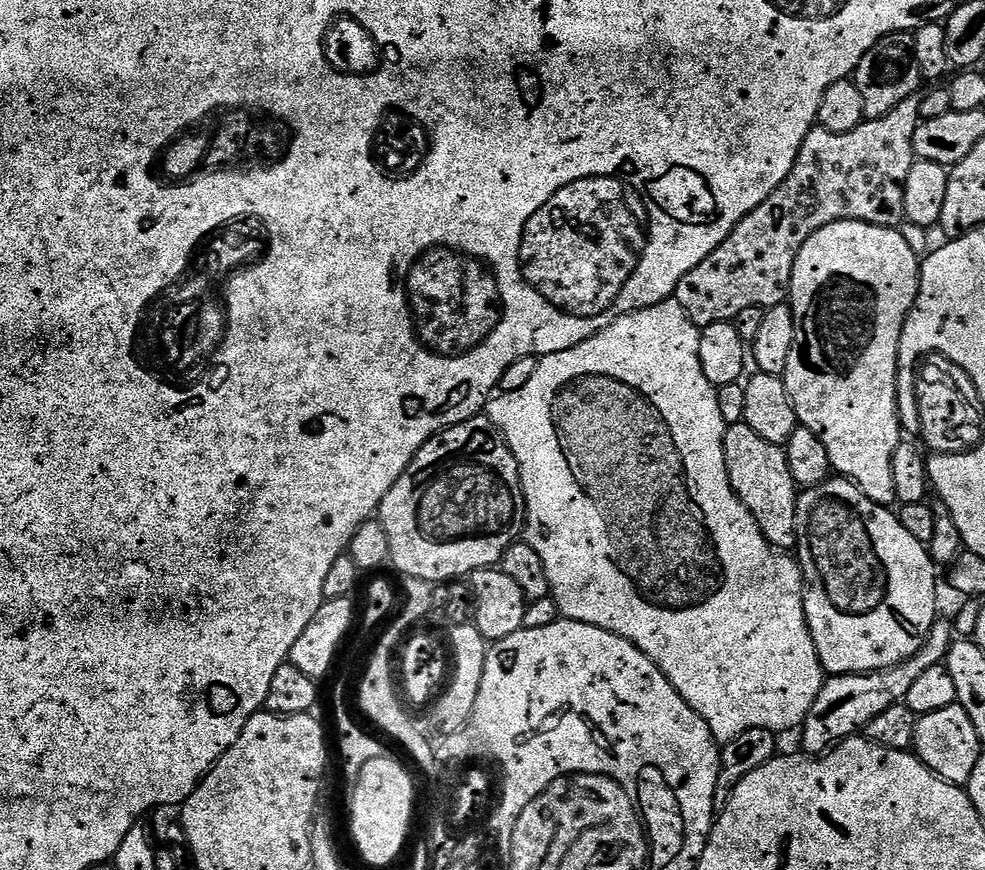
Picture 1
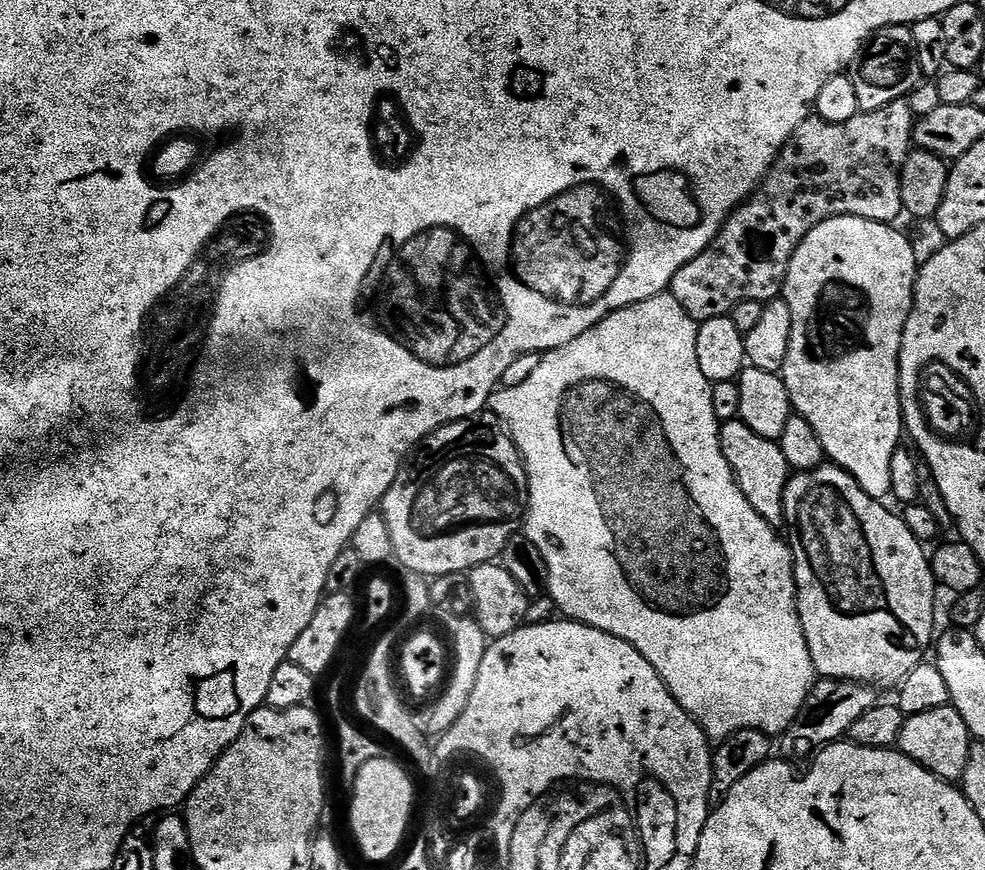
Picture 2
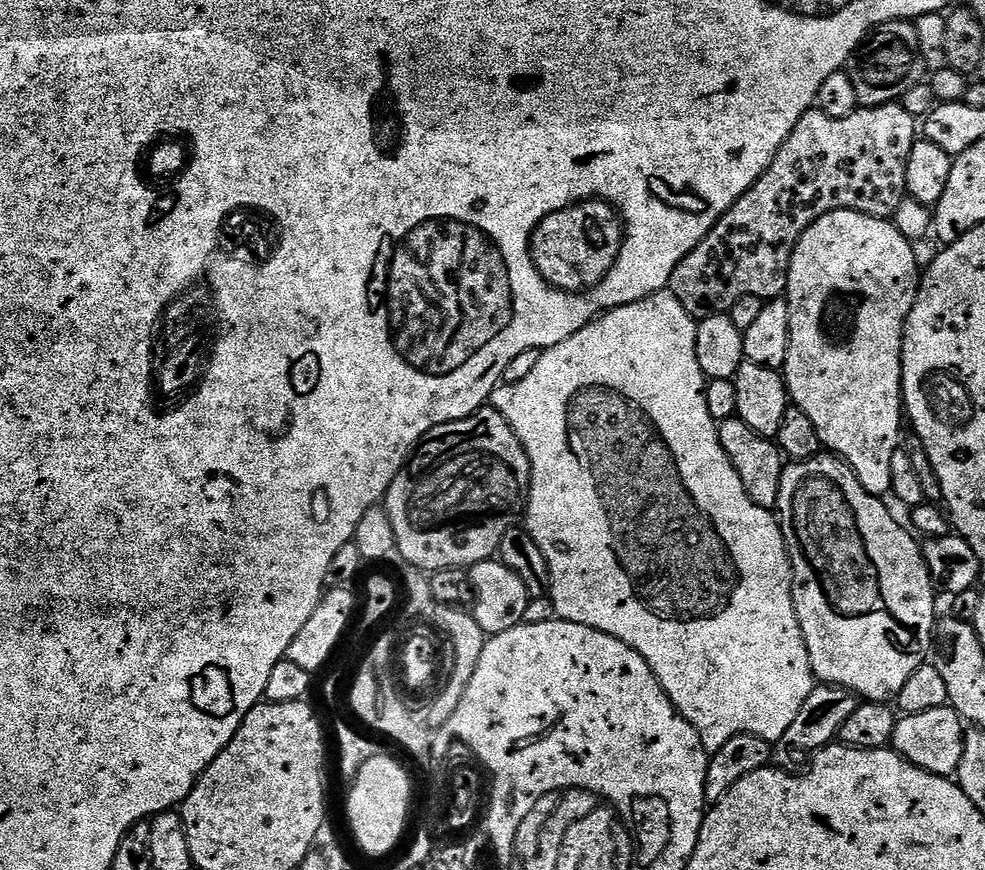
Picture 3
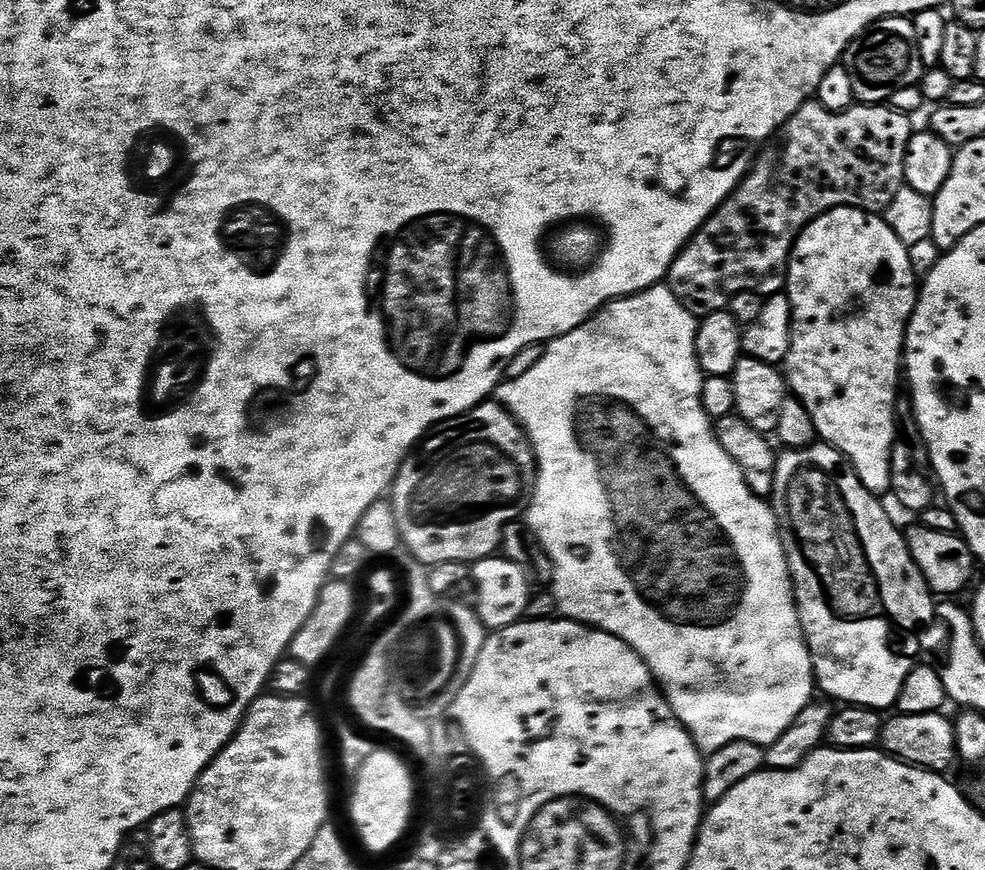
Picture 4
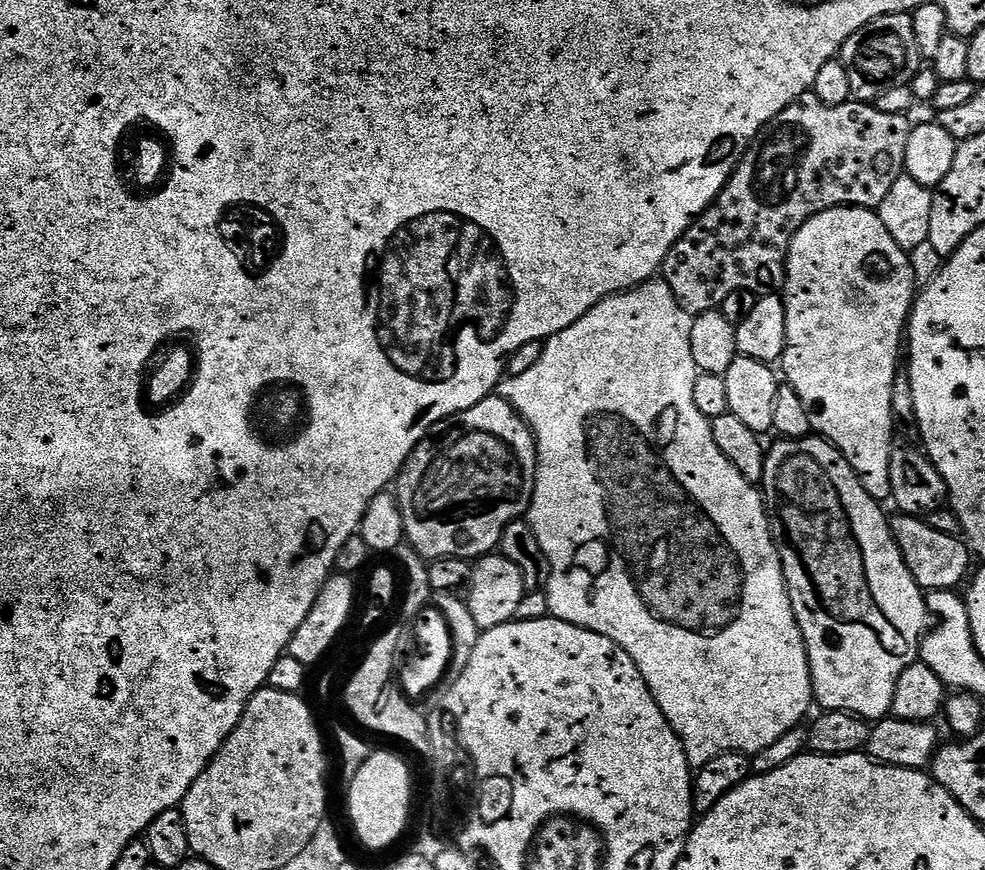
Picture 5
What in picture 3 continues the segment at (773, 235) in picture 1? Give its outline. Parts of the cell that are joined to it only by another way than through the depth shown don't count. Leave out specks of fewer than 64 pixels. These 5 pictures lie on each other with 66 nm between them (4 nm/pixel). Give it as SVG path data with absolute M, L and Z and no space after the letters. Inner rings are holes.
M900 102L879 104L877 108L860 106L857 107L855 112L846 114L846 118L830 118L826 113L819 110L805 112L804 117L796 123L794 130L786 138L786 142L782 142L778 154L770 162L766 171L760 175L758 182L754 182L754 186L750 186L750 190L746 190L746 194L742 194L742 198L738 198L738 202L734 202L734 206L730 206L727 214L712 227L710 234L706 234L706 238L702 238L702 242L698 242L698 246L694 246L694 250L690 250L690 254L686 254L686 258L682 258L682 262L678 262L678 266L668 283L671 299L682 302L685 313L697 321L701 321L711 316L731 313L734 302L738 302L738 298L757 296L759 300L767 302L783 297L788 286L788 267L792 261L792 251L796 249L796 243L800 241L805 230L818 218L838 210L854 210L855 212L865 212L867 216L873 216L879 220L891 221L893 219L900 204L906 199L908 191L906 186L906 162L910 158L910 150L916 145L917 139L917 117L906 114L903 103Z

